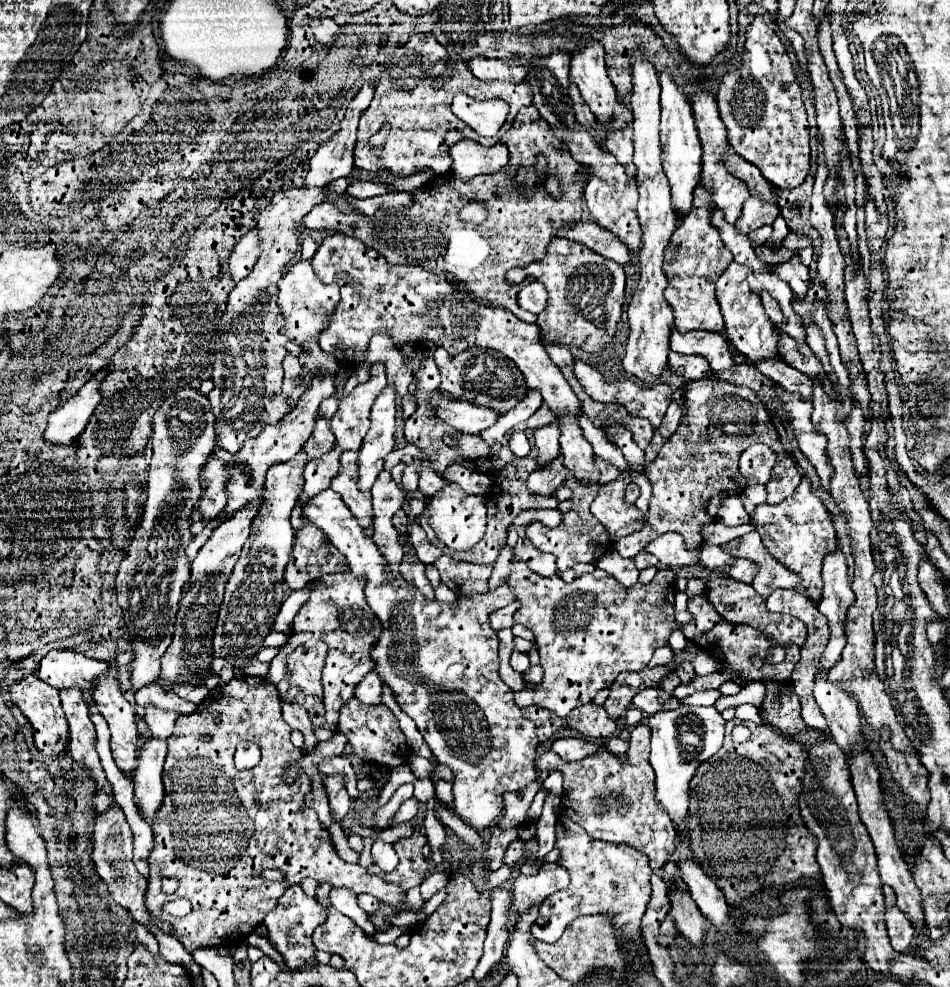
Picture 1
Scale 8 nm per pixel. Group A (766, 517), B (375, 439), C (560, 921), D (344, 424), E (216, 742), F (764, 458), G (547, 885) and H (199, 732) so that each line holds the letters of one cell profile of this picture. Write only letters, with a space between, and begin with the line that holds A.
A
B
C
D
E H
F
G

